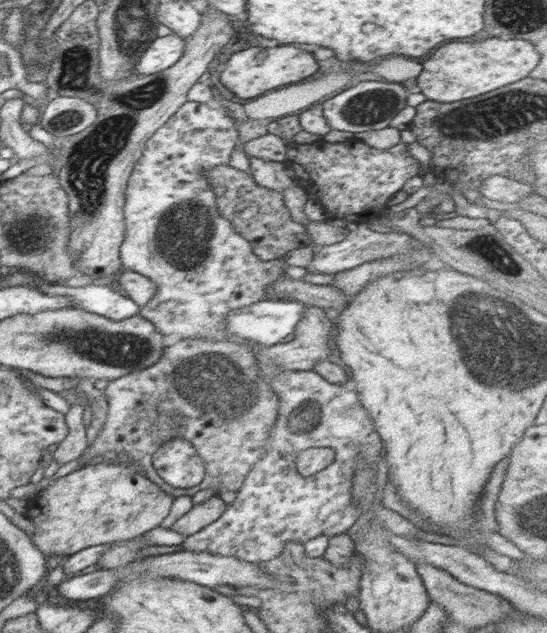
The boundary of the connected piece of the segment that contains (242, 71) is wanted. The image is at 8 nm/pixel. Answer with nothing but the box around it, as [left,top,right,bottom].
[220,44,319,100]

